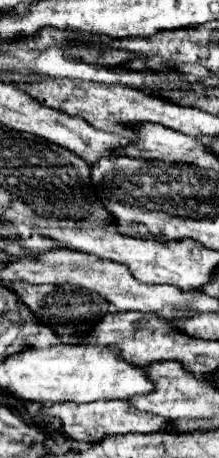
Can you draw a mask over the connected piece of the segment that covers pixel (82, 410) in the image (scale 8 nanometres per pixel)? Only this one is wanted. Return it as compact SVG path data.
M109 400L109 402L89 402L89 404L73 404L73 402L65 402L65 404L53 404L51 408L41 408L41 414L49 414L49 416L57 416L63 420L63 428L65 434L71 440L85 440L85 442L99 442L105 436L117 436L117 434L129 434L129 432L163 432L171 428L171 420L157 416L157 414L149 414L149 412L141 412L135 406L129 404L129 400Z

